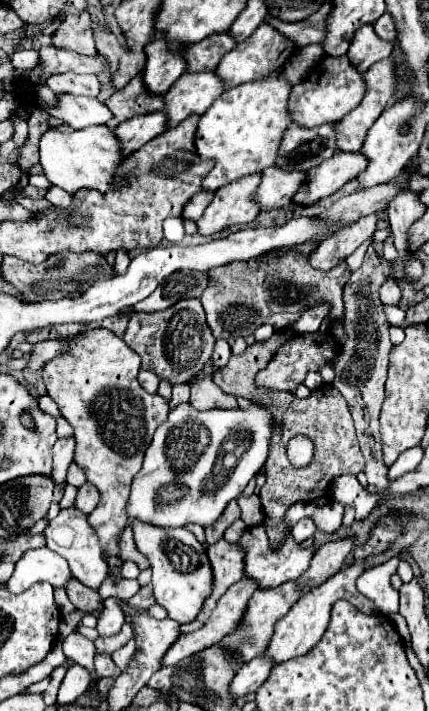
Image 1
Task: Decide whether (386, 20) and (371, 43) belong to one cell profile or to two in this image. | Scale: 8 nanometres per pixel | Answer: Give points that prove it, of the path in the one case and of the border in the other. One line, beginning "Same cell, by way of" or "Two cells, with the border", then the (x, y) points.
Two cells, with the border (374, 23), (375, 32), (384, 41), (391, 41), (395, 43)

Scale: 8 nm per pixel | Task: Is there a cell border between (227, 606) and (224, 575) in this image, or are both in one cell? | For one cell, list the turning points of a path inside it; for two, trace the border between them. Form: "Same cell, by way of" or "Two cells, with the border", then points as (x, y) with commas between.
Two cells, with the border (182, 634), (188, 634), (202, 628), (211, 617), (219, 598), (235, 582), (239, 582), (245, 576)

